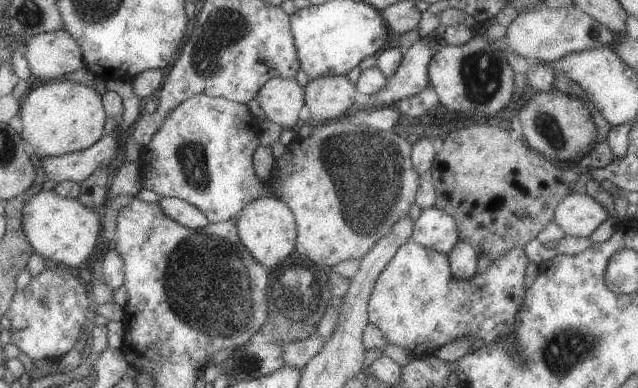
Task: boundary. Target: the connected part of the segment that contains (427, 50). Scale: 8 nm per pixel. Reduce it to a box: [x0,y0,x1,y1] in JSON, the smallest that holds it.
[354,37,431,107]

